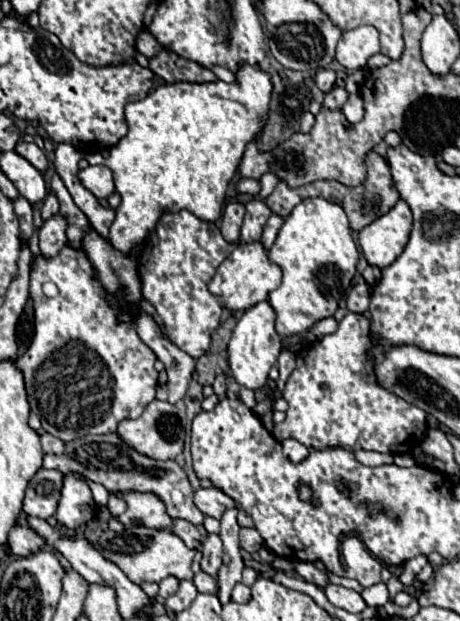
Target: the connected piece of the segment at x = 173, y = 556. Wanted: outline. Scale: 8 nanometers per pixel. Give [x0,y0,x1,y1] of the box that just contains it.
[93,526,201,582]

